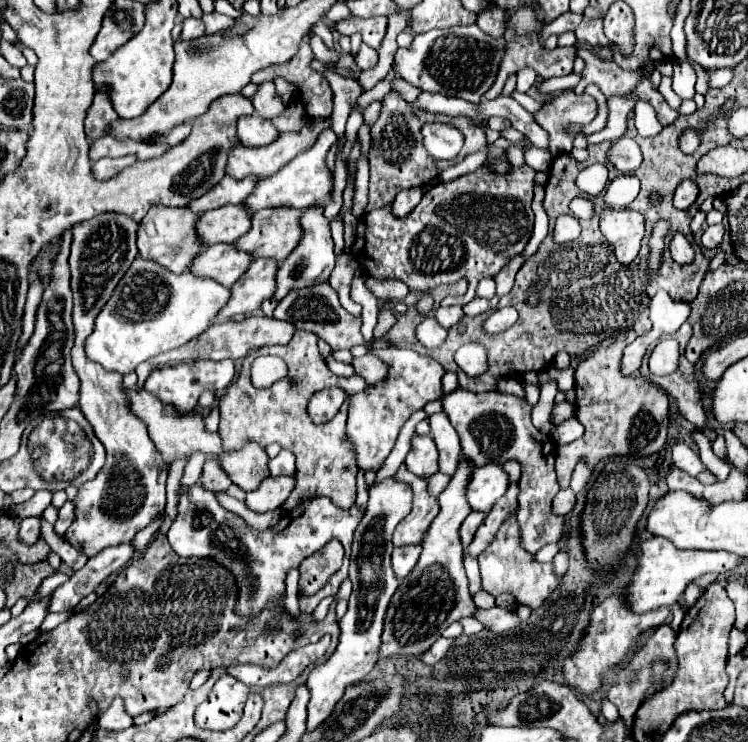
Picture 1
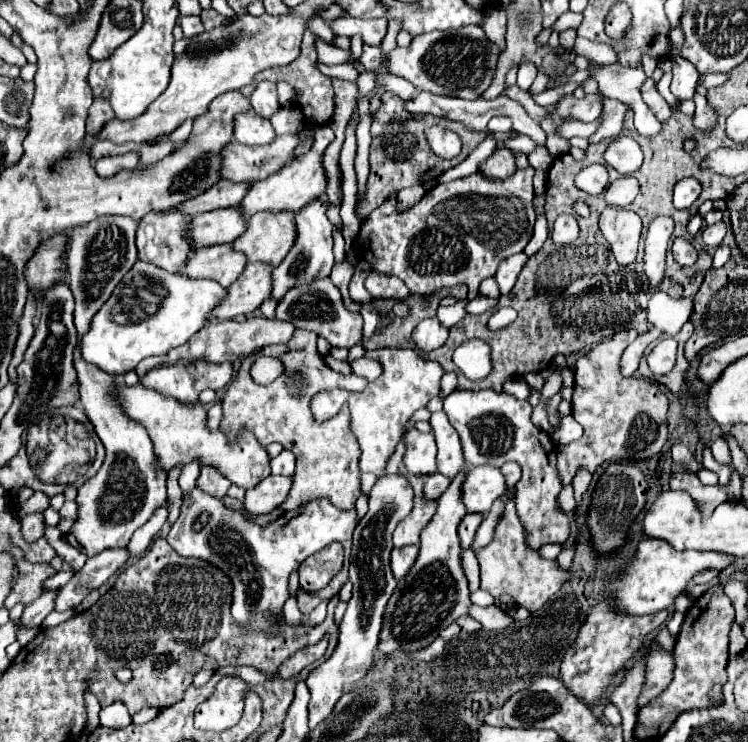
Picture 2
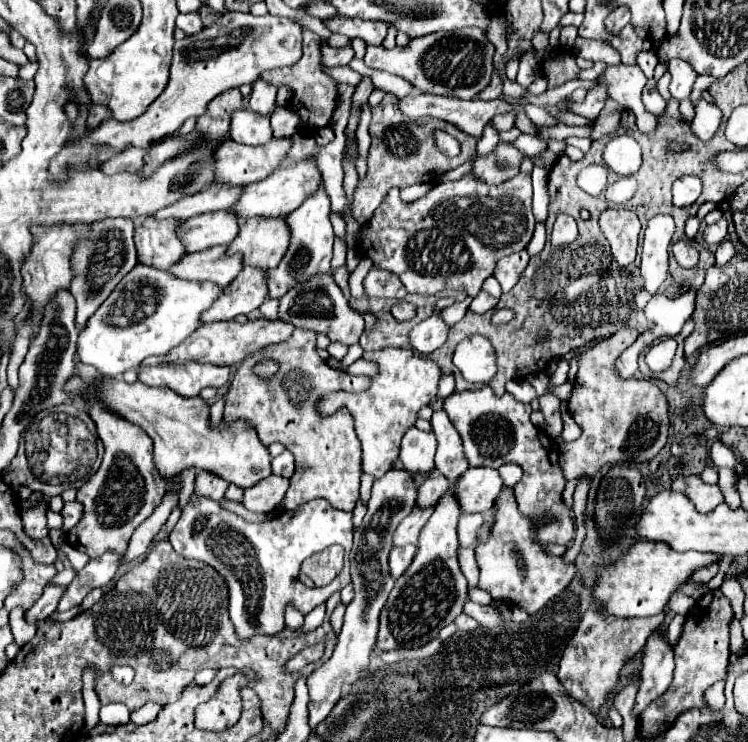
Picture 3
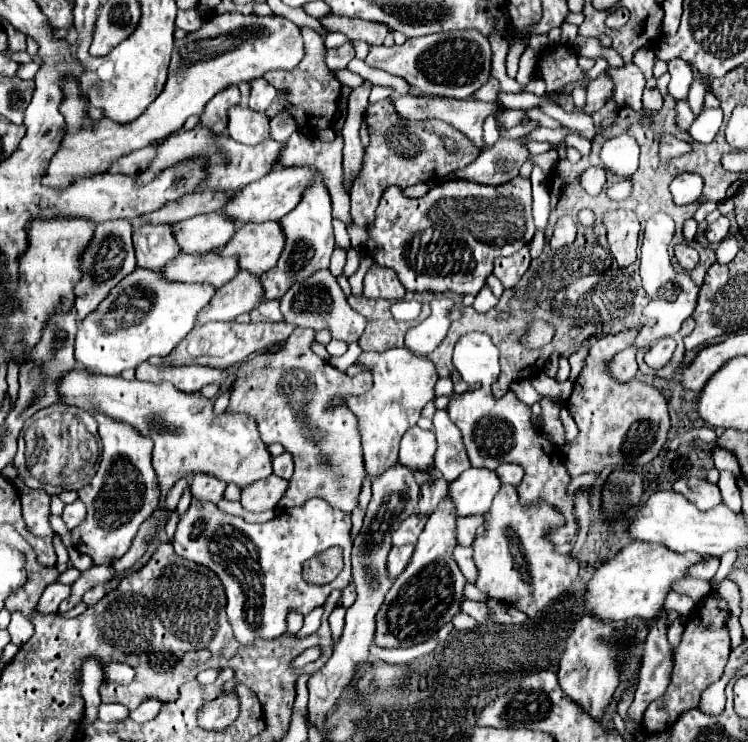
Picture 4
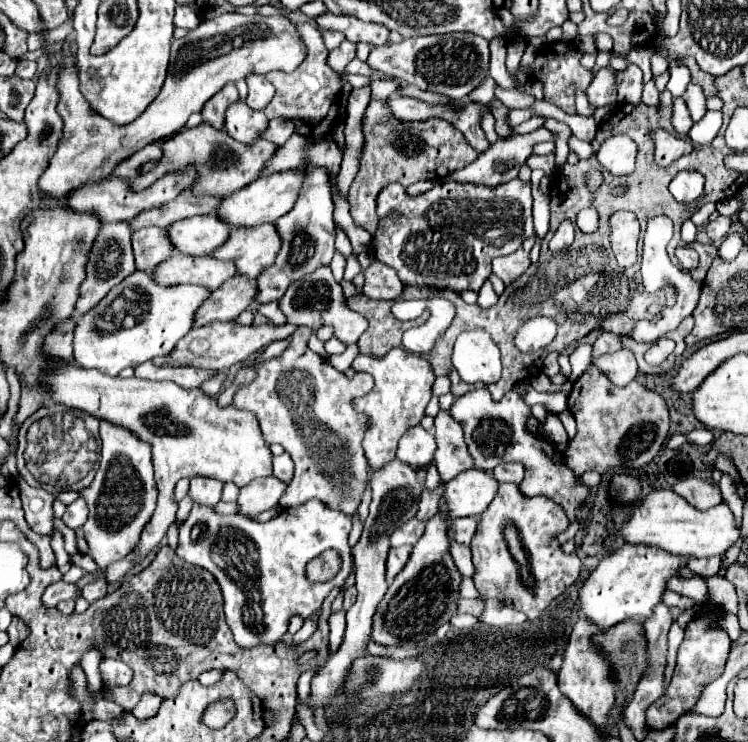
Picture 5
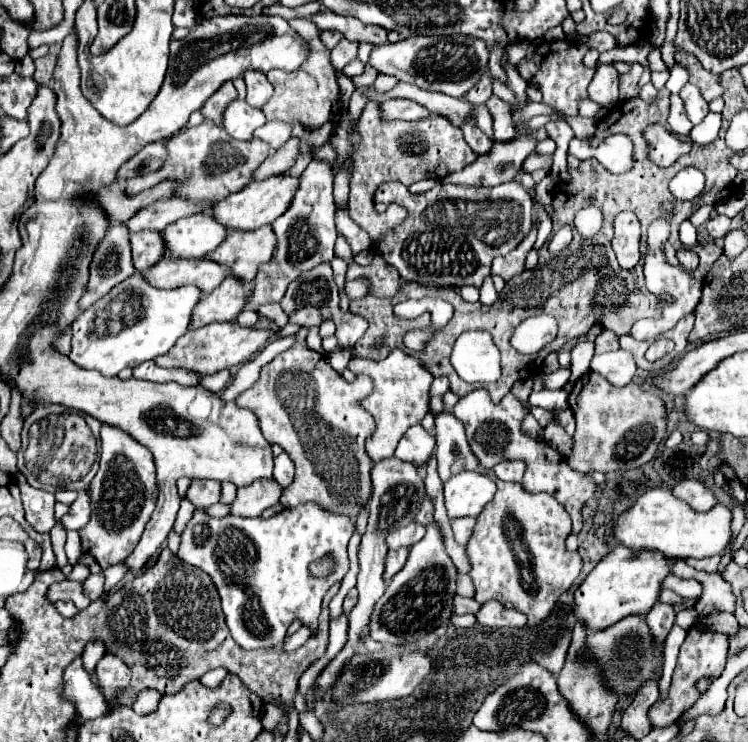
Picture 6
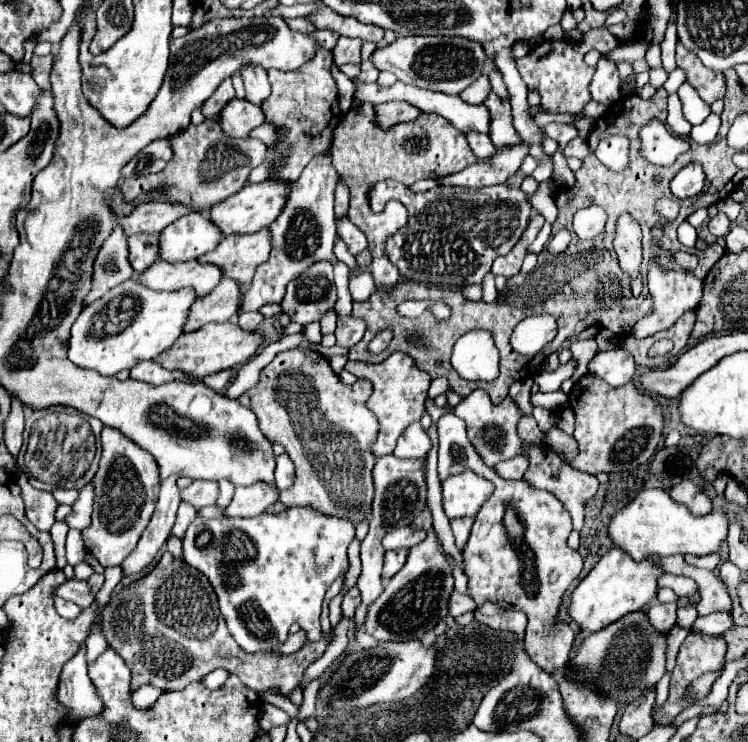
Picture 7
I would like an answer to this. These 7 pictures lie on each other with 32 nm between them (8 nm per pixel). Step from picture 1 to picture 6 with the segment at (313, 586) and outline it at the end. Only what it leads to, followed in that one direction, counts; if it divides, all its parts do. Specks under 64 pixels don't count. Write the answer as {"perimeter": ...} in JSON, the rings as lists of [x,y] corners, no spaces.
{"perimeter":[[[324,556],[322,560],[316,560],[310,564],[310,572],[314,574],[314,578],[326,578],[330,570],[334,570],[334,558],[330,556]]]}

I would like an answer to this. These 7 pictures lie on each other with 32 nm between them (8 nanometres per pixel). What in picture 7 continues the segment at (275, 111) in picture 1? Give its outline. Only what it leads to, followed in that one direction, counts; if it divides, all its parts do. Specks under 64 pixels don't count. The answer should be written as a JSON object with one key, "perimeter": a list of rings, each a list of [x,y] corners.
{"perimeter":[[[246,66],[240,76],[246,86],[246,100],[254,106],[260,106],[272,94],[266,70],[258,70],[258,66]]]}

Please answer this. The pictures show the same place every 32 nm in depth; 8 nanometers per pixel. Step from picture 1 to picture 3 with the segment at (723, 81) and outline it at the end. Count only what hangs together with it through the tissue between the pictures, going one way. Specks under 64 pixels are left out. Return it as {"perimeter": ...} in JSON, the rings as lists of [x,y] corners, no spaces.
{"perimeter":[[[709,74],[699,75],[698,80],[696,80],[696,84],[694,84],[694,92],[692,92],[692,100],[694,100],[694,104],[696,104],[696,98],[700,96],[700,92],[702,92],[702,90],[708,90],[714,82],[720,79],[721,78],[716,78]]]}

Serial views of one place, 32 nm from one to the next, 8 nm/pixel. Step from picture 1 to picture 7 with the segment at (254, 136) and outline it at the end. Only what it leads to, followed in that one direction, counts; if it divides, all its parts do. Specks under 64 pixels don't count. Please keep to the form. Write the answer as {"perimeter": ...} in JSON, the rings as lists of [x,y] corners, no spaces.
{"perimeter":[[[240,98],[230,100],[220,114],[222,130],[232,138],[242,138],[242,140],[250,138],[250,132],[264,122],[266,122],[266,118],[264,118],[262,110]]]}

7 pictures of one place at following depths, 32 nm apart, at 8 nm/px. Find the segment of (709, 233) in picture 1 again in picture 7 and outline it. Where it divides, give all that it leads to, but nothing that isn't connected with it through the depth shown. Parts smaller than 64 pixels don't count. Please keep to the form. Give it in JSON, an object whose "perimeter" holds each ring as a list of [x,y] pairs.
{"perimeter":[[[716,214],[710,222],[708,222],[708,230],[710,234],[714,234],[716,238],[724,238],[730,232],[730,220],[726,214]]]}

